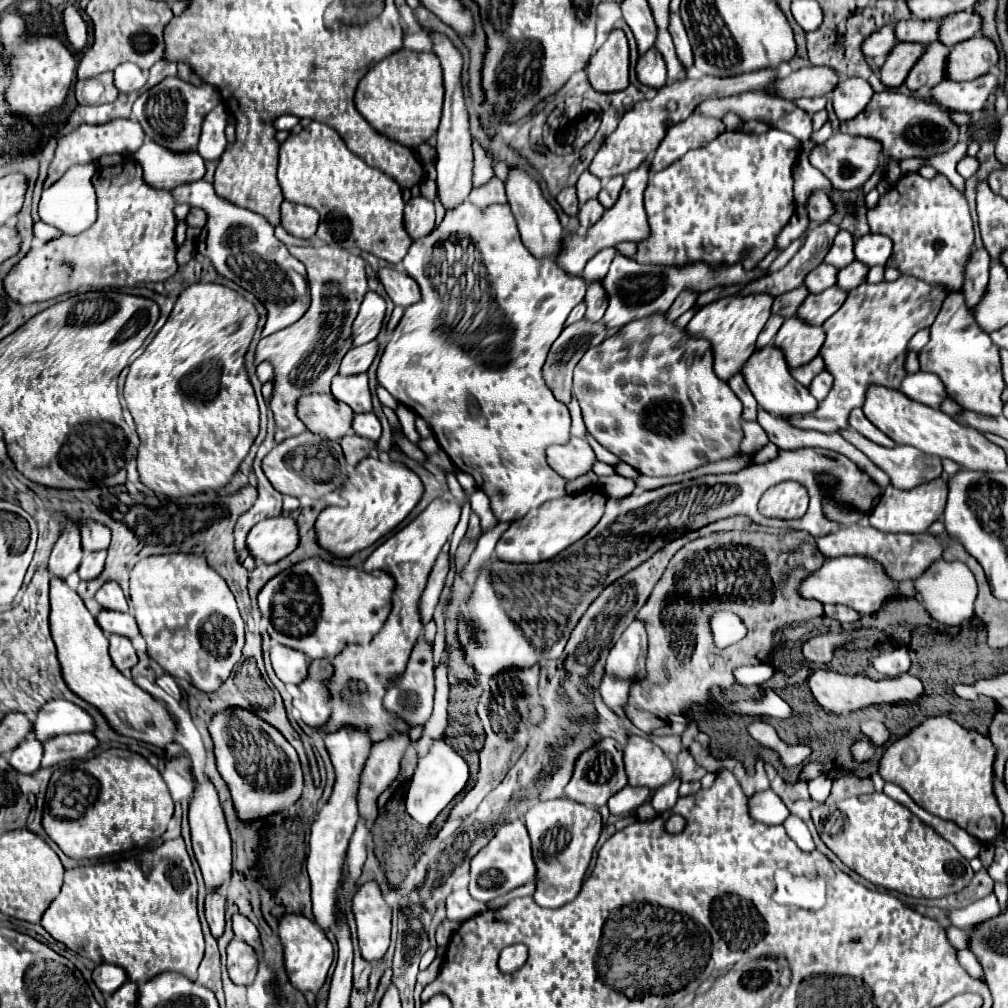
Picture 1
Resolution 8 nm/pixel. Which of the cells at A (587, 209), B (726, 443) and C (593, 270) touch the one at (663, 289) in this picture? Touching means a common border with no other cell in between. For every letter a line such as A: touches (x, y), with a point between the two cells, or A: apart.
A: apart
B: touches (642, 318)
C: touches (608, 268)

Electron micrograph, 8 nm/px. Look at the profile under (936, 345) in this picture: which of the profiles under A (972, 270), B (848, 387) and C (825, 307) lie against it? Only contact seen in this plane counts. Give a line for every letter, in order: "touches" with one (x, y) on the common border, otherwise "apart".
A: touches (965, 301)
B: touches (938, 311)
C: apart

